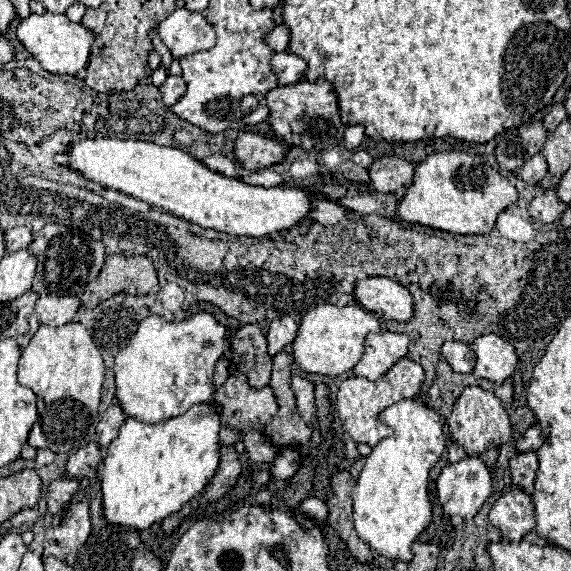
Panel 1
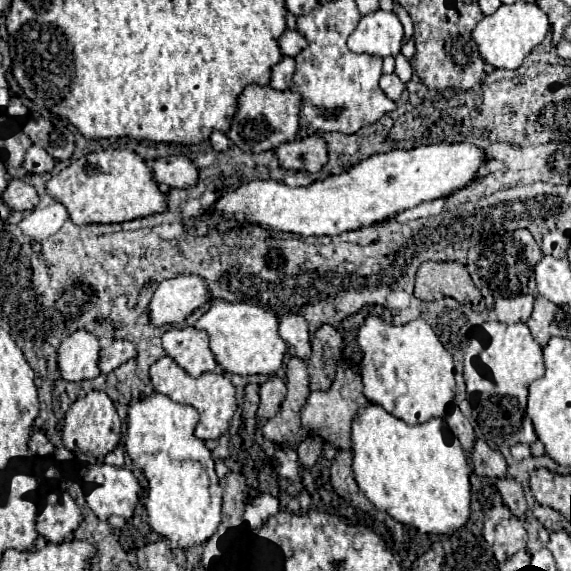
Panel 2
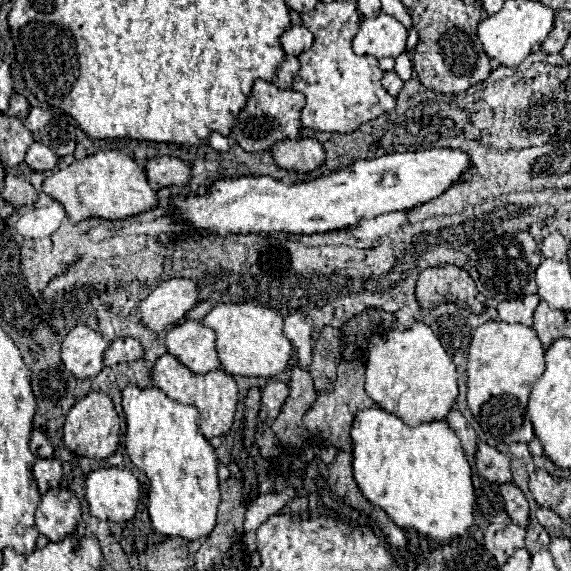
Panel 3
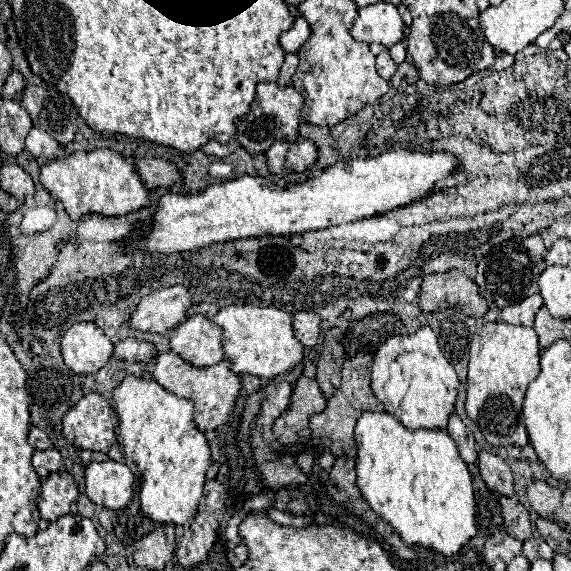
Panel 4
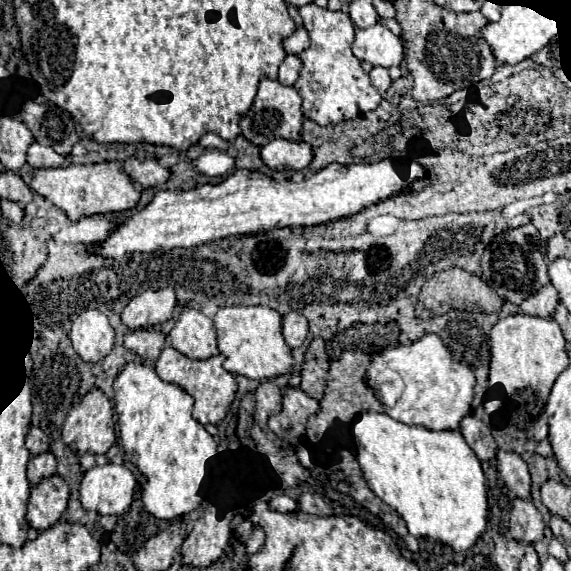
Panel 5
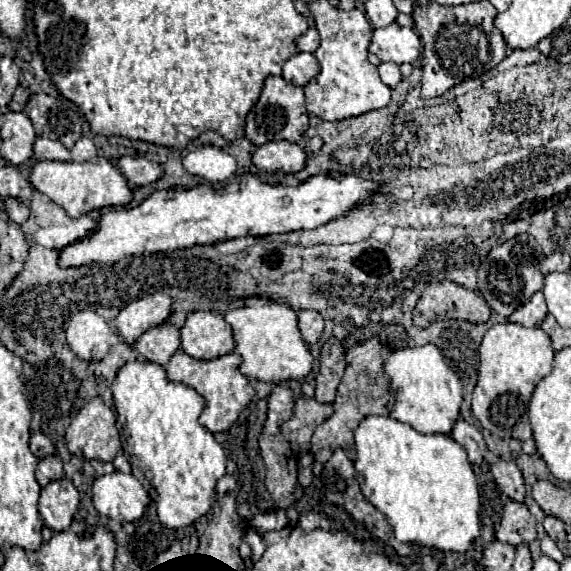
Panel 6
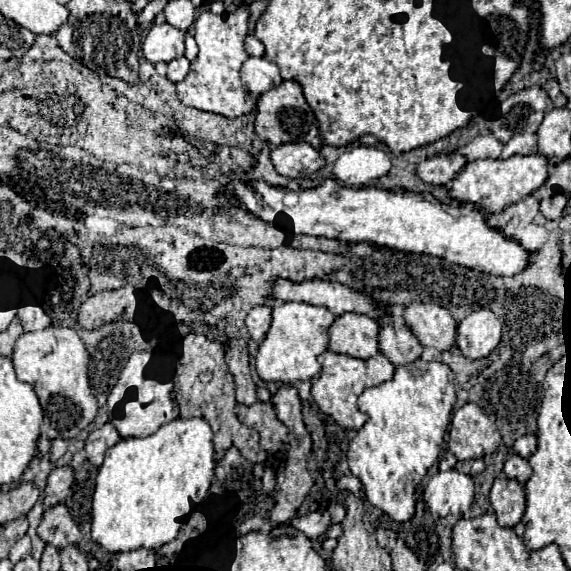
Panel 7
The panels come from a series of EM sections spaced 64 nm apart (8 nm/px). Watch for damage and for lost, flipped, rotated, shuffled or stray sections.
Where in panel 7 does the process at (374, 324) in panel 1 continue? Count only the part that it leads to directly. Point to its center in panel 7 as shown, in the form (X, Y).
(298, 333)

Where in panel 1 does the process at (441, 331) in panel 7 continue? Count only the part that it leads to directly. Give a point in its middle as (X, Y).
(389, 300)

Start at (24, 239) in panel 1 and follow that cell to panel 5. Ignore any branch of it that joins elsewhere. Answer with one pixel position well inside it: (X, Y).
(560, 247)

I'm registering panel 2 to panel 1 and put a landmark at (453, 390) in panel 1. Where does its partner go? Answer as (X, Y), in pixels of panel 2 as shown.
(116, 392)

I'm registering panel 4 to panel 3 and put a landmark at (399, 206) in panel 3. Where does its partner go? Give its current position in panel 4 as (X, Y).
(403, 205)

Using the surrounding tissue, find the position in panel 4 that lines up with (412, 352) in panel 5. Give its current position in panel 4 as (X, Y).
(414, 349)

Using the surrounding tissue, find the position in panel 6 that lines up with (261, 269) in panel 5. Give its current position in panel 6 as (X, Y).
(267, 270)

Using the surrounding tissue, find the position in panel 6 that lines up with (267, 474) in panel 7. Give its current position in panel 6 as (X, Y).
(305, 476)

